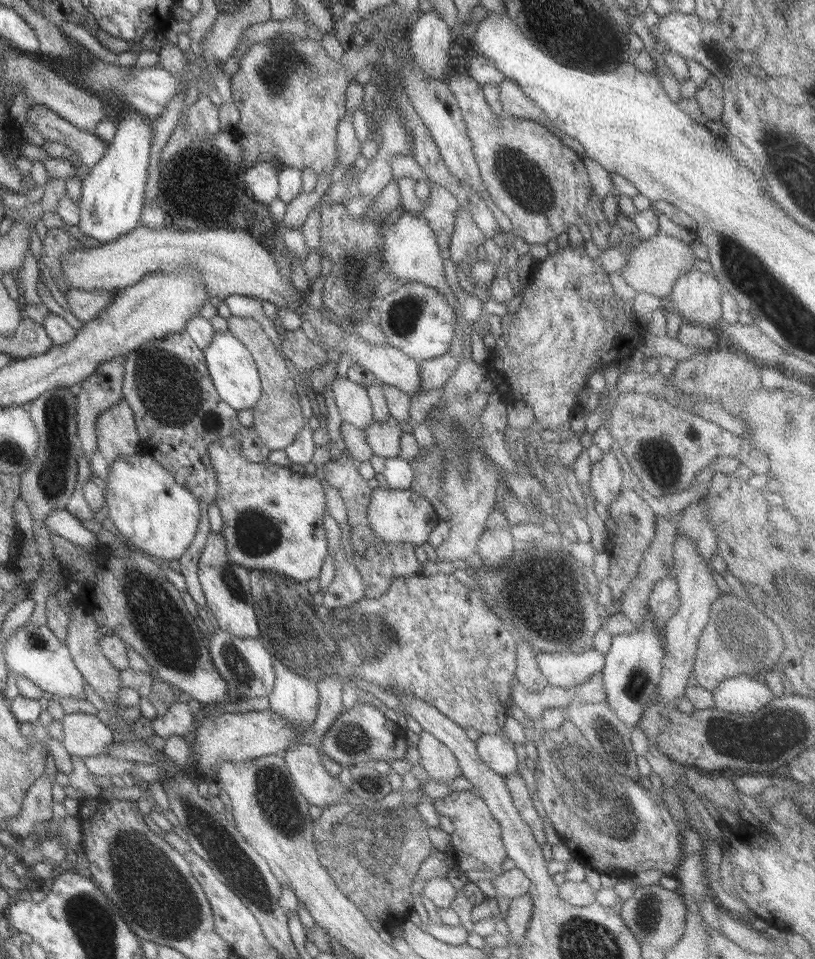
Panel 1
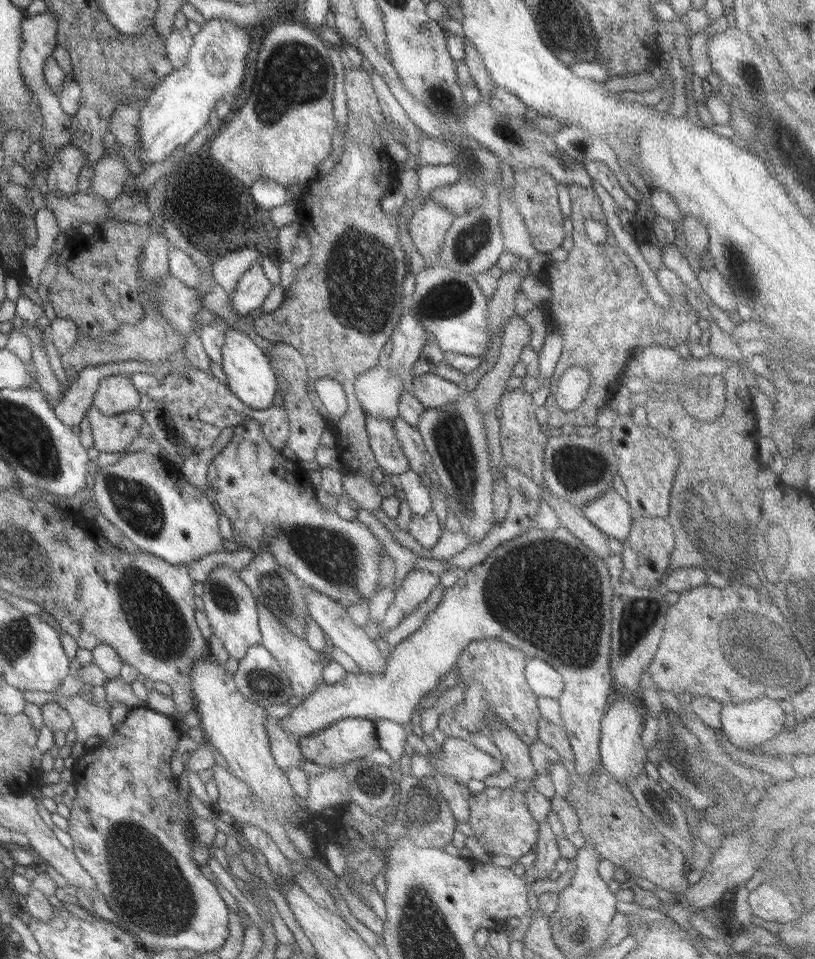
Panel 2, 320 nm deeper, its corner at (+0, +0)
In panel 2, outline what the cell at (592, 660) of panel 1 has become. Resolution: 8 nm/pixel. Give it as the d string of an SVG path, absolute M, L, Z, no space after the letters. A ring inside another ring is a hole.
M539 658L528 659L524 668L524 679L529 690L539 698L556 700L563 686L560 674Z

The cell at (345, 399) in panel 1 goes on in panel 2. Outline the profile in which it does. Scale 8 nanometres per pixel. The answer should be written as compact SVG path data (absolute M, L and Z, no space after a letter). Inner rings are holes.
M381 363L358 374L353 381L353 388L354 398L359 402L366 416L373 416L379 420L393 420L398 417L397 401L405 390L400 378L397 375L390 375L390 372Z

